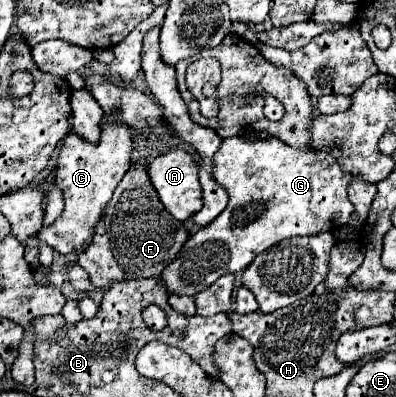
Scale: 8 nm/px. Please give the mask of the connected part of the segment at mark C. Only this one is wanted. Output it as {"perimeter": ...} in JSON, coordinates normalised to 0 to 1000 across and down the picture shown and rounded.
{"perimeter":[[[263,292],[253,322],[258,322],[258,353],[247,363],[232,363],[207,343],[177,332],[152,368],[136,458],[157,479],[167,519],[157,544],[131,569],[101,574],[96,584],[96,599],[152,640],[197,635],[227,610],[227,594],[237,589],[237,569],[258,544],[258,529],[268,524],[288,474],[298,469],[298,458],[333,413],[338,373],[333,373],[328,317],[318,322],[318,312],[298,292]]]}

